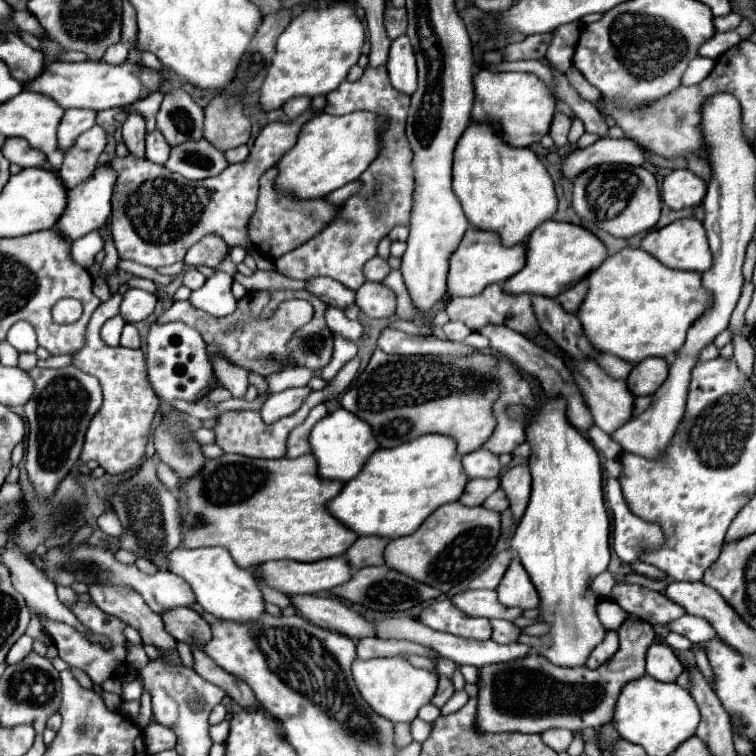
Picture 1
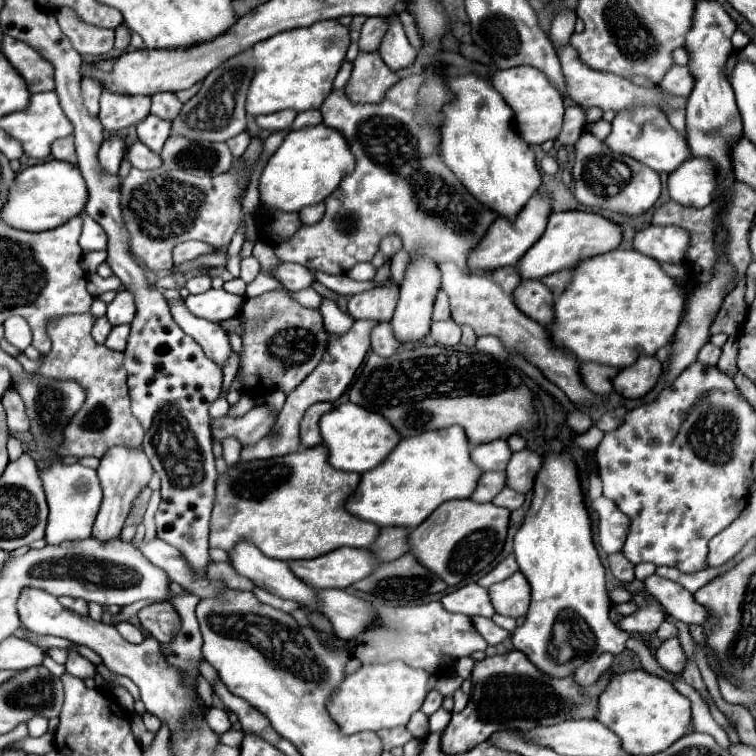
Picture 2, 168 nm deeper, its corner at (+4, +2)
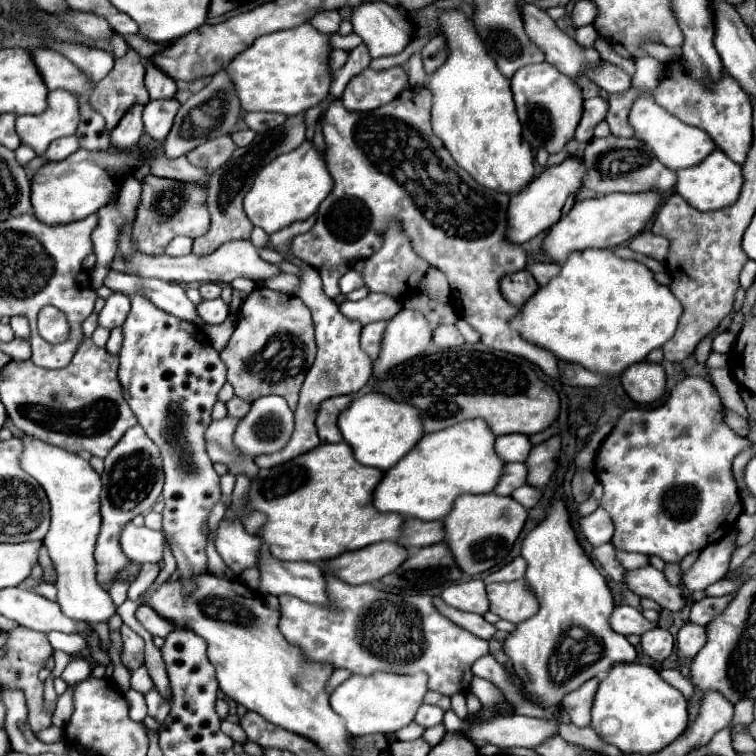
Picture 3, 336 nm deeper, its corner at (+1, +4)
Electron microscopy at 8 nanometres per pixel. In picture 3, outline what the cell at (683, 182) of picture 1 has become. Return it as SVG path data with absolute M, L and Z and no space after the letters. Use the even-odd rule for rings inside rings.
M716 149L702 163L678 171L676 193L682 195L698 211L724 209L724 207L730 207L730 203L734 203L738 199L738 195L742 191L742 181L744 181L742 165L732 163L732 159L728 159L728 155L724 155L720 149Z

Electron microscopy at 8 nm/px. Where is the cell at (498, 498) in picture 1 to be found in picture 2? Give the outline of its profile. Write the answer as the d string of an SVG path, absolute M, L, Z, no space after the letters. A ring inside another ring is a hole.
M505 487L505 489L493 499L495 505L505 507L505 509L511 509L511 511L513 511L513 509L519 509L519 507L523 505L523 501L525 501L525 495L517 493L517 491L509 489L509 487Z

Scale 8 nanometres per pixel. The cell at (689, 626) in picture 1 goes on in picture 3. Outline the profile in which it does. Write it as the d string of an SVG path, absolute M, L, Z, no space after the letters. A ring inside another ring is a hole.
M656 627L656 629L650 629L642 635L642 649L648 657L652 657L654 661L664 661L670 657L672 653L672 647L674 647L674 639L668 631Z

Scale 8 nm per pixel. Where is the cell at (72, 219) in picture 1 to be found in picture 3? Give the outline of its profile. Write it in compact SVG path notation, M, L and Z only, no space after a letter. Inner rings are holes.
M144 105L130 107L130 111L126 111L126 115L114 127L114 131L110 133L110 141L112 141L114 147L118 147L118 149L130 149L130 147L134 147L138 143L138 139L144 133L144 127L142 127L142 109L144 109Z

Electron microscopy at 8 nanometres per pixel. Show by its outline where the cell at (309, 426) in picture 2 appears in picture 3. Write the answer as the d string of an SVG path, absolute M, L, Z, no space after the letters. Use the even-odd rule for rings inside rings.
M338 395L338 397L330 397L322 401L318 417L316 417L316 427L318 427L318 435L322 443L340 443L342 441L340 429L336 427L336 419L344 409L348 409L350 401L352 401L352 395Z

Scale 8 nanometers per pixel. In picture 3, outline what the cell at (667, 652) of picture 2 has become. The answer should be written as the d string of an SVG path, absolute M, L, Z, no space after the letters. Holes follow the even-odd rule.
M686 623L678 631L678 653L680 657L694 657L706 641L706 627L696 623Z

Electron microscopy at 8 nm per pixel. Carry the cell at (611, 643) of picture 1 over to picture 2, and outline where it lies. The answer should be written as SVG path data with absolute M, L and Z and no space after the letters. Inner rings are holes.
M601 653L601 657L593 657L593 661L585 661L585 665L581 665L575 673L575 681L581 685L591 685L593 681L597 681L605 671L609 671L609 667L613 665L615 655L611 653Z

